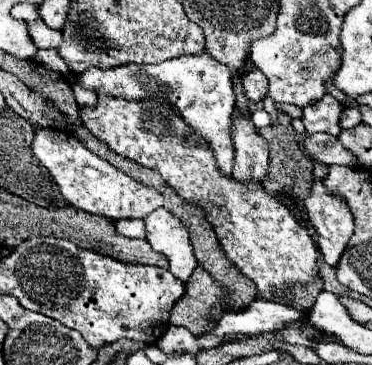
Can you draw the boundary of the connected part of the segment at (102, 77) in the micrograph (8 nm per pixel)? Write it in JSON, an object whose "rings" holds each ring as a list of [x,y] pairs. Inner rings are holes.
{"rings":[[[205,51],[197,55],[181,55],[157,65],[129,63],[111,69],[89,67],[83,73],[71,73],[69,77],[83,89],[89,89],[93,93],[107,93],[111,97],[121,97],[127,101],[163,99],[191,127],[191,133],[185,137],[185,145],[209,147],[213,151],[217,169],[225,177],[231,177],[235,163],[235,147],[231,137],[235,97],[231,91],[231,73],[221,63],[215,63]]]}

